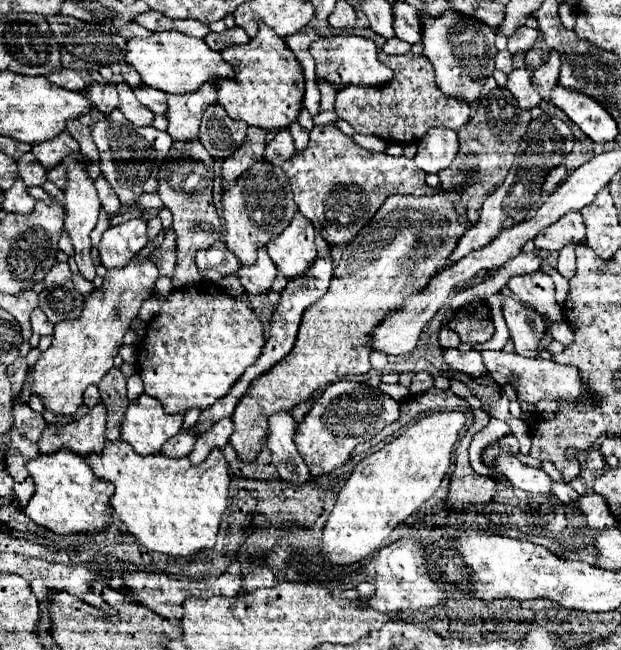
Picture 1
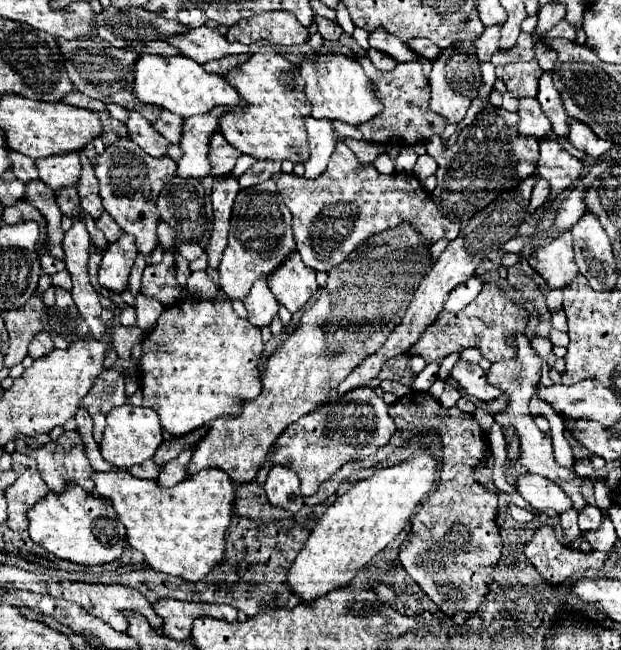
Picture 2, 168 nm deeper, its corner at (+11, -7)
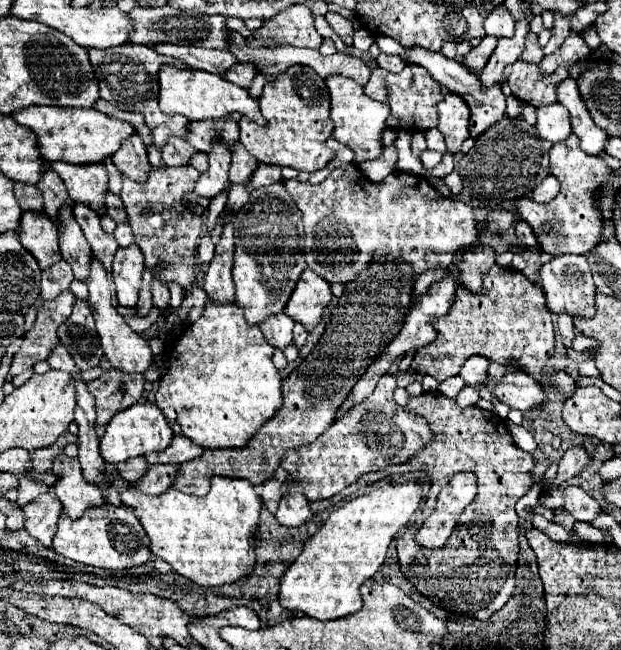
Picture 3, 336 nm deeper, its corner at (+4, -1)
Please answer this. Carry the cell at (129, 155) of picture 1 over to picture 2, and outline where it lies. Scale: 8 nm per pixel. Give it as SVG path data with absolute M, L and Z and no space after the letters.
M120 141L116 147L108 147L106 153L98 155L98 165L94 173L100 181L100 197L104 209L112 215L112 219L124 229L124 233L136 239L136 249L140 255L150 255L158 245L158 223L160 213L156 209L156 199L166 183L176 175L176 163L170 157L154 159L144 153L134 141Z

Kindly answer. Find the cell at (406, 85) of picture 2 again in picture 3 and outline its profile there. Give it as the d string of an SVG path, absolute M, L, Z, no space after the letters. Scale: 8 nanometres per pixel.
M407 63L401 73L387 73L385 69L375 67L365 85L365 93L375 101L391 105L391 115L387 117L389 129L403 129L415 133L437 127L437 103L443 99L443 93L439 89L439 83L421 65Z

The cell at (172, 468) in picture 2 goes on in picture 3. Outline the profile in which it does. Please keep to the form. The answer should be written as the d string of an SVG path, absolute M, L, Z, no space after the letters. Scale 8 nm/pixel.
M171 463L151 465L149 471L147 471L147 475L141 477L135 485L143 493L161 495L161 493L165 493L165 491L169 491L173 487L177 471L179 471L179 465L171 465Z

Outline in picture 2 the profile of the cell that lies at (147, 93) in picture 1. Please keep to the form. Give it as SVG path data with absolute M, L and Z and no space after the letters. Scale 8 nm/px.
M162 111L162 115L158 117L158 121L154 123L154 129L166 137L170 143L180 143L180 131L182 131L182 123L184 119L180 119L178 115L170 113L170 111Z

